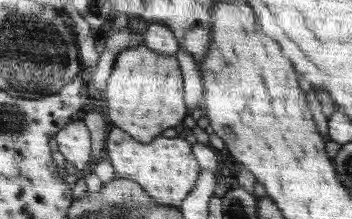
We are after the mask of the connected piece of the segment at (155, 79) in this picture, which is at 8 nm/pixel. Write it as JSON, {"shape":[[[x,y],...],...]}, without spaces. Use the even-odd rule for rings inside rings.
{"shape":[[[146,44],[129,48],[119,56],[106,96],[110,121],[147,144],[158,139],[165,130],[175,128],[189,115],[185,102],[186,77],[178,57],[155,52]]]}

